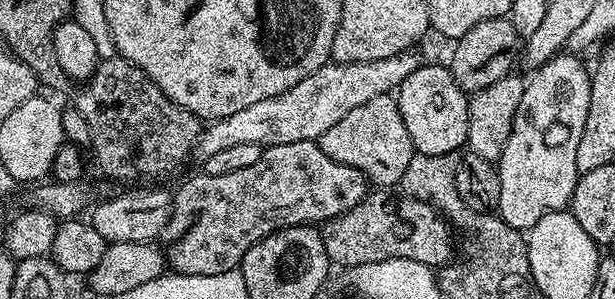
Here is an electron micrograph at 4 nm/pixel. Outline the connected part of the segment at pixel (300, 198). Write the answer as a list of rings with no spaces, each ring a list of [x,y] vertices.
[[[319,141],[278,144],[261,149],[258,164],[242,168],[239,172],[226,172],[222,176],[197,172],[180,191],[175,191],[174,206],[177,211],[185,210],[196,214],[192,227],[166,250],[166,262],[177,274],[201,274],[214,276],[239,267],[246,252],[258,240],[275,230],[287,226],[311,226],[324,224],[327,218],[339,219],[350,212],[369,193],[370,186],[358,168],[338,164],[322,152]]]

